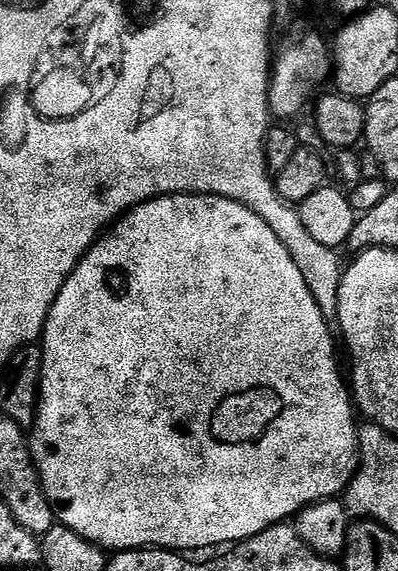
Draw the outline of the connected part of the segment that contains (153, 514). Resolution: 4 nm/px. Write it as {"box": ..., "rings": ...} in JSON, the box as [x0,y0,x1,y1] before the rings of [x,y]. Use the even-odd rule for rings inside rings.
{"box":[29,194,359,554],"rings":[[[184,194],[181,196],[156,196],[153,200],[146,200],[136,208],[119,217],[100,235],[79,260],[79,265],[69,274],[65,286],[57,294],[53,306],[49,310],[47,325],[43,327],[41,347],[43,349],[43,377],[39,383],[39,415],[35,417],[35,426],[29,436],[31,457],[35,459],[35,468],[39,471],[39,480],[43,484],[43,493],[47,501],[55,510],[58,523],[69,526],[69,530],[77,530],[89,542],[99,545],[104,550],[114,550],[116,553],[128,550],[170,550],[176,554],[191,554],[198,548],[215,548],[218,544],[234,546],[246,542],[254,536],[262,536],[267,528],[274,528],[290,521],[295,513],[318,500],[334,500],[342,497],[347,486],[355,477],[359,469],[359,429],[355,424],[357,409],[353,403],[353,393],[345,379],[345,372],[339,369],[339,360],[335,357],[335,340],[331,337],[332,325],[321,314],[313,294],[309,294],[309,286],[305,286],[305,278],[301,278],[301,270],[297,270],[297,262],[289,258],[289,250],[281,246],[281,238],[253,214],[245,206],[233,202],[229,198],[220,196],[201,196],[198,194]]]}

